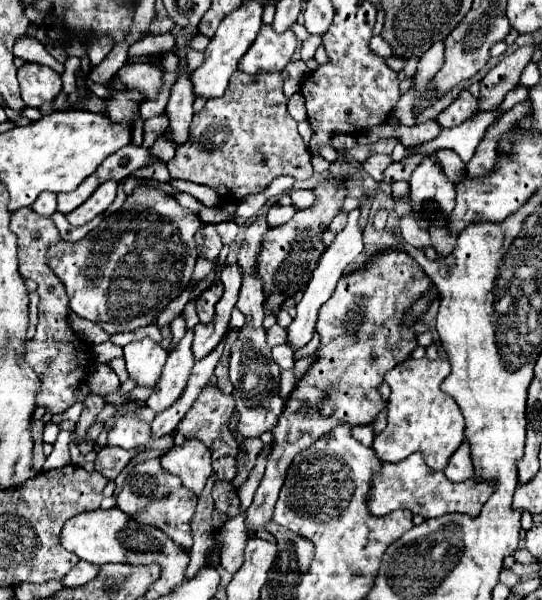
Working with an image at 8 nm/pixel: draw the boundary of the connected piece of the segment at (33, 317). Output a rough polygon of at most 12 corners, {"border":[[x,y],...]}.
{"border":[[29,293],[29,329],[35,333],[37,325],[37,293]]}

